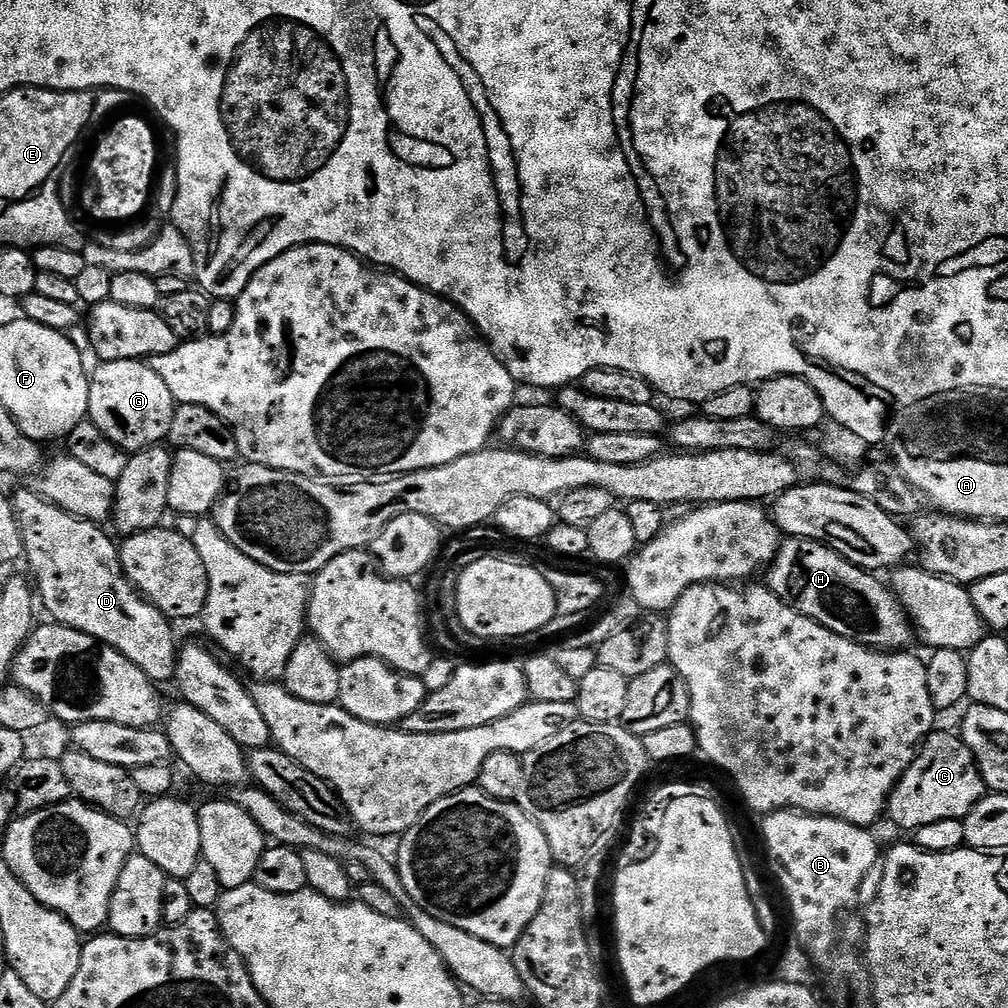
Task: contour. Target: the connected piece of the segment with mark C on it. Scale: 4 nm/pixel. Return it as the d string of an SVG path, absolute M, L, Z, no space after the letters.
M933 731L932 735L920 745L914 762L902 774L902 778L894 786L888 799L887 819L892 819L900 828L915 830L922 826L930 826L930 822L946 822L946 818L963 820L974 810L974 806L986 795L984 779L976 765L972 752L964 744L959 735L952 732Z

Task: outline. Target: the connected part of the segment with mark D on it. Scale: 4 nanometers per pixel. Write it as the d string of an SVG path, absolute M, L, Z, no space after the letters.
M35 490L15 493L12 496L12 505L22 530L24 560L32 567L31 579L34 581L34 588L43 611L45 608L55 623L78 630L90 638L99 640L101 644L118 650L123 656L130 658L130 662L134 662L134 666L142 669L153 682L171 681L176 674L178 655L176 632L172 629L175 628L173 621L163 616L128 581L120 566L120 549L117 541L112 541L100 529L103 527L97 521L78 518L73 512L67 512L57 504L51 504Z

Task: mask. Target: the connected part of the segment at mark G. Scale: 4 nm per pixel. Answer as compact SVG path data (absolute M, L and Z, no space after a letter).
M106 360L97 365L96 373L91 373L88 382L87 419L90 423L98 426L98 430L102 430L102 434L106 434L110 442L114 442L129 454L167 441L170 422L178 405L170 394L170 386L166 386L166 382L162 382L162 378L154 374L151 363L142 360Z

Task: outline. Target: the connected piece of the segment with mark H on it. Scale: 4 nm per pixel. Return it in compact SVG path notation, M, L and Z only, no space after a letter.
M788 538L781 543L776 556L766 569L766 586L786 606L795 612L800 612L806 618L826 626L834 634L846 638L855 644L867 648L875 648L877 652L902 652L911 649L912 636L914 640L914 625L908 619L904 608L896 601L896 593L887 583L879 580L879 575L859 568L857 564L850 563L842 558L833 548L828 548L817 540L798 540Z

